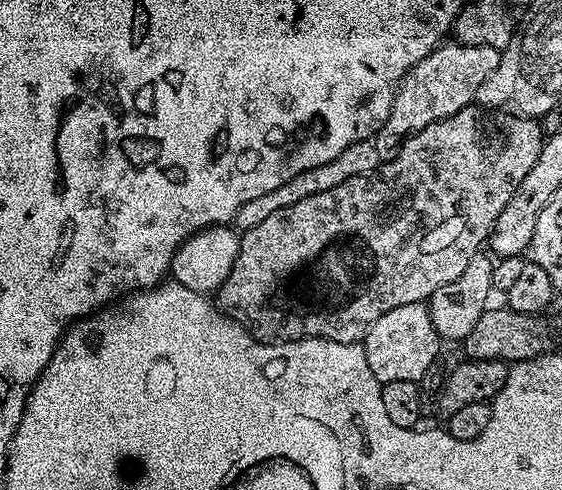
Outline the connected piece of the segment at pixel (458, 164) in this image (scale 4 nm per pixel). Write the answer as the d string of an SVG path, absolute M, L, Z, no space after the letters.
M471 104L444 120L428 124L428 128L407 138L393 158L383 161L377 170L366 177L344 180L344 184L328 188L328 192L316 192L316 196L296 200L296 204L280 212L272 212L272 216L256 224L256 228L245 231L239 237L239 254L236 256L234 267L216 291L218 309L227 318L239 322L260 342L295 342L301 338L362 342L370 325L380 320L384 312L392 312L392 308L400 308L400 304L426 302L432 296L432 292L436 292L436 288L452 284L452 280L456 280L456 276L460 276L460 272L468 268L468 260L472 260L472 256L476 256L483 249L494 229L494 221L498 219L500 212L504 212L504 204L512 200L516 188L520 188L520 180L524 180L524 176L528 176L529 170L532 169L532 164L536 164L544 141L543 128L533 117L513 112L486 112L483 113L486 114L483 118L478 118L478 113L479 107Z

